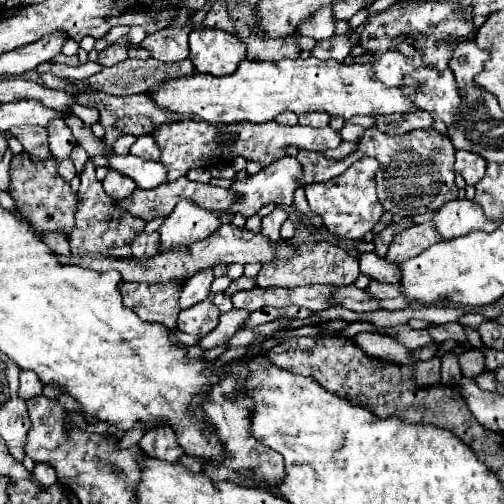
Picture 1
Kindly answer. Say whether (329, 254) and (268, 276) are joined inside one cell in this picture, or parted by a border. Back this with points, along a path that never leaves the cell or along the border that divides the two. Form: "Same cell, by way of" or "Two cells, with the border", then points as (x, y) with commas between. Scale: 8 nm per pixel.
Same cell, by way of (321, 272)

